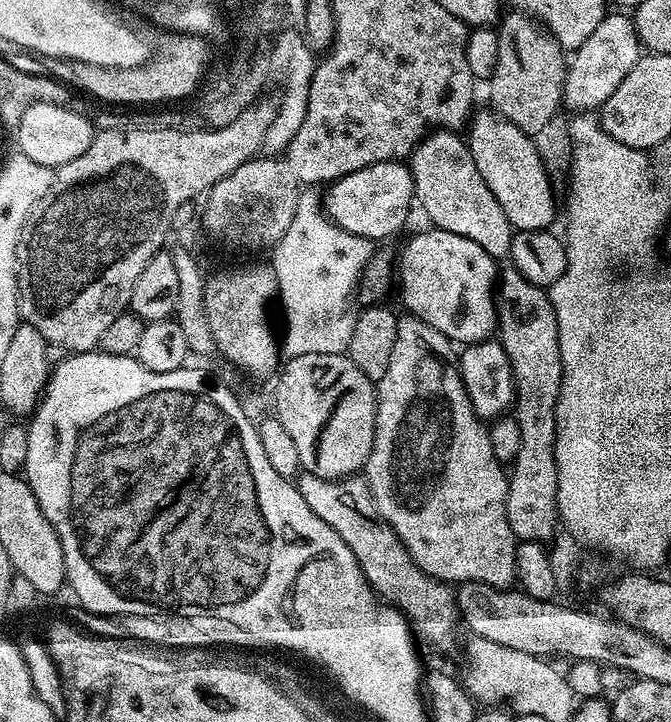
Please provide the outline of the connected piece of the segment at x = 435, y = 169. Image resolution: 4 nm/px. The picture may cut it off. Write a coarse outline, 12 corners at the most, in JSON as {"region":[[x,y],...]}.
{"region":[[430,132],[409,156],[431,227],[497,262],[514,229],[467,141]]}

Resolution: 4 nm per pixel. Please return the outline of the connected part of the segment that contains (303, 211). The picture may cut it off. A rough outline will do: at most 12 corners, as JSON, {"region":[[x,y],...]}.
{"region":[[305,189],[271,249],[282,352],[345,355],[373,241]]}

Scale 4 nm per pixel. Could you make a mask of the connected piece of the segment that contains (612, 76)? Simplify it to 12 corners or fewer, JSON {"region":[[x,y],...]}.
{"region":[[605,14],[567,61],[563,103],[598,110],[642,55],[631,15]]}

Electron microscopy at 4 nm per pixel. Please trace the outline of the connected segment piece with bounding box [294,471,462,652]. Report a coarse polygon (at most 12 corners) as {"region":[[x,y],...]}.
{"region":[[301,471],[306,506],[350,546],[376,595],[440,652],[462,628],[457,593],[412,561],[356,496],[363,475]]}

